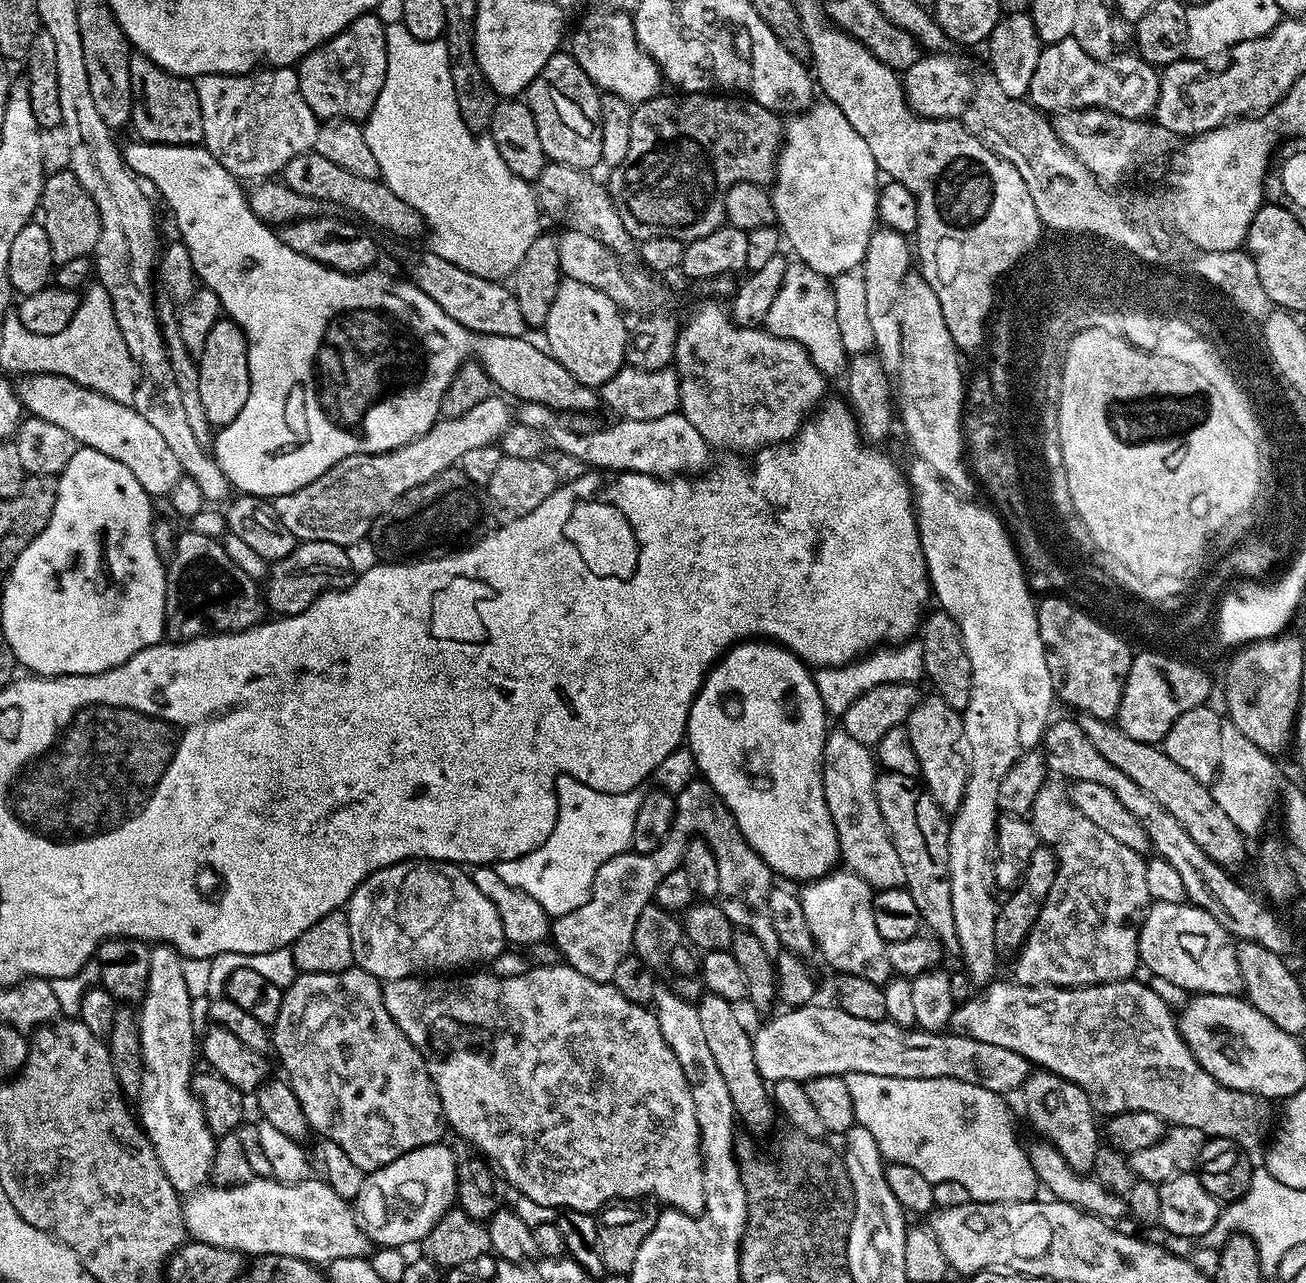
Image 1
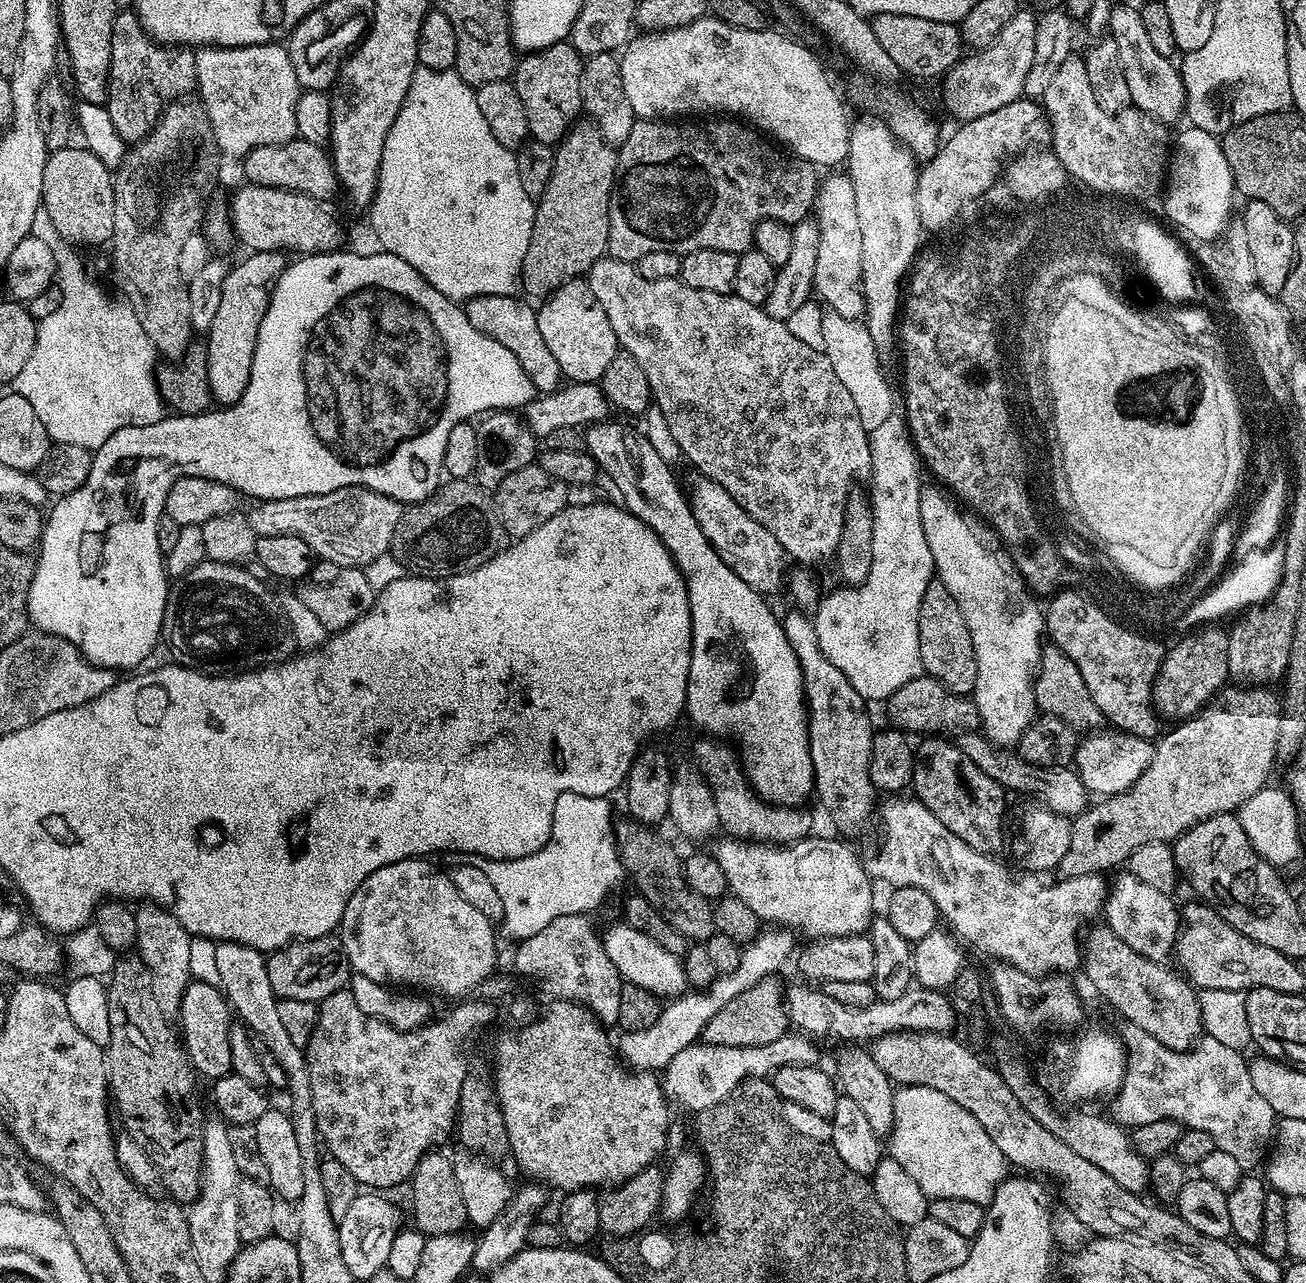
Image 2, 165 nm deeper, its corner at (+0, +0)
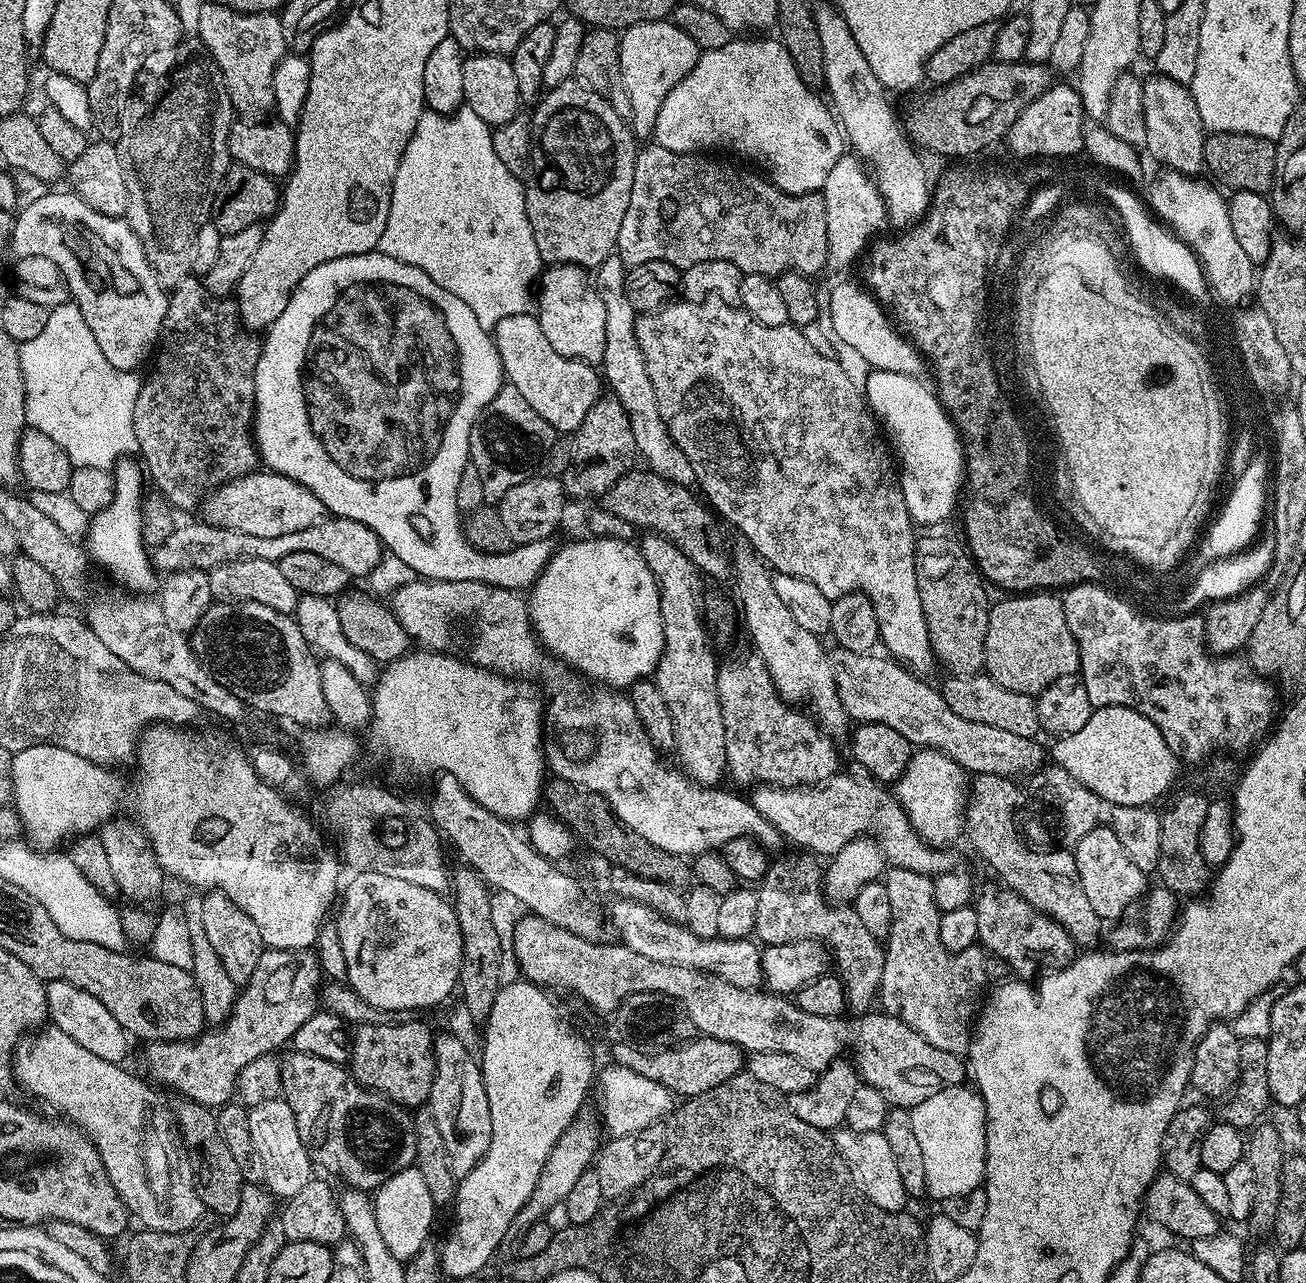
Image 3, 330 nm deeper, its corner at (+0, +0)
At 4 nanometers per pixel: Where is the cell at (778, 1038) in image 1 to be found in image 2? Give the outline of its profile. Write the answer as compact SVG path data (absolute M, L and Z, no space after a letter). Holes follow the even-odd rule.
M789 1031L788 1035L770 1042L766 1046L718 1046L697 1042L686 1046L686 1050L678 1050L674 1058L663 1069L662 1083L664 1095L669 1101L689 1108L692 1114L705 1112L710 1106L722 1102L743 1080L768 1078L782 1066L810 1066L819 1061L820 1052L816 1049L817 1041L801 1034Z

